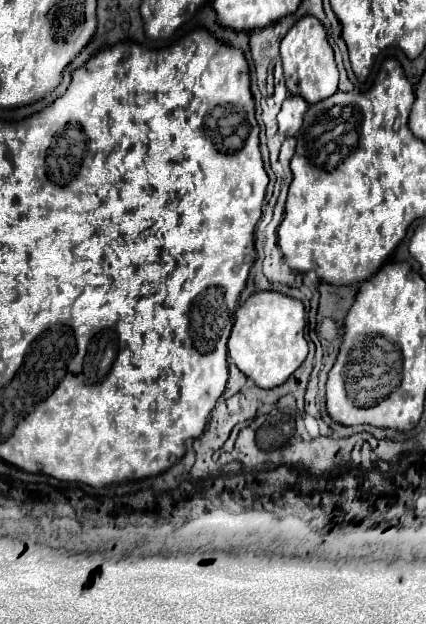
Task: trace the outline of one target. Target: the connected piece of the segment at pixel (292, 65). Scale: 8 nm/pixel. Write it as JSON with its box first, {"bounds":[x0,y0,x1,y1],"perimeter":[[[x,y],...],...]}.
{"bounds":[280,16,338,104],"perimeter":[[[314,16],[300,18],[284,36],[280,44],[280,54],[284,64],[286,88],[290,94],[302,96],[308,104],[316,104],[320,100],[330,98],[338,90],[338,68],[334,60],[334,50],[328,44],[326,30],[318,18]]]}

